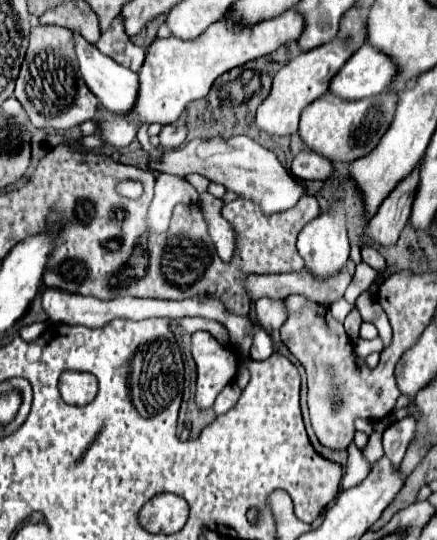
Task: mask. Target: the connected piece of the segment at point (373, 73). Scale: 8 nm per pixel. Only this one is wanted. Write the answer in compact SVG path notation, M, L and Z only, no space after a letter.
M364 43L332 79L330 91L350 101L364 99L390 87L394 75L398 75L394 61L370 43Z

